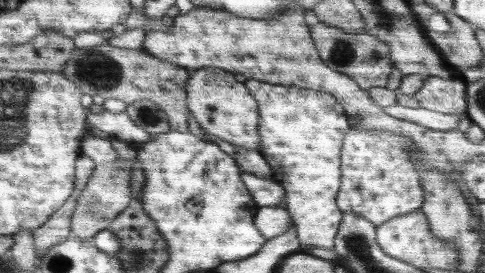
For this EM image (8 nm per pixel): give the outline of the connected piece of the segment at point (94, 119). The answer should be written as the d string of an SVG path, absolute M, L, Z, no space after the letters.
M105 110L100 113L89 113L87 124L88 127L96 127L104 131L109 138L116 138L136 148L151 138L151 134L136 126L124 111L112 113Z

